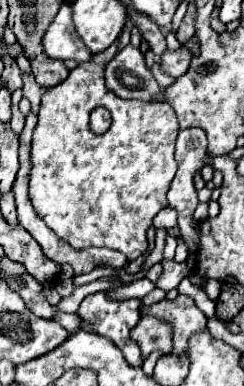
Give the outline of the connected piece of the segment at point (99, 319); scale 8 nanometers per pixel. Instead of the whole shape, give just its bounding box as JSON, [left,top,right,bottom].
[76,291,144,367]

